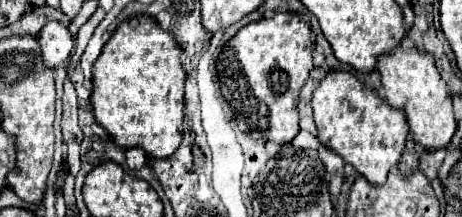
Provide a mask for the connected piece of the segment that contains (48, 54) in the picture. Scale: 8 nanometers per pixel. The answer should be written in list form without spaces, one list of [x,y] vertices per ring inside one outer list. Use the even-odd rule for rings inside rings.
[[[60,21],[46,23],[42,27],[38,39],[40,39],[40,45],[42,45],[44,65],[52,67],[52,69],[62,65],[74,49],[74,39],[72,39],[70,31]]]

